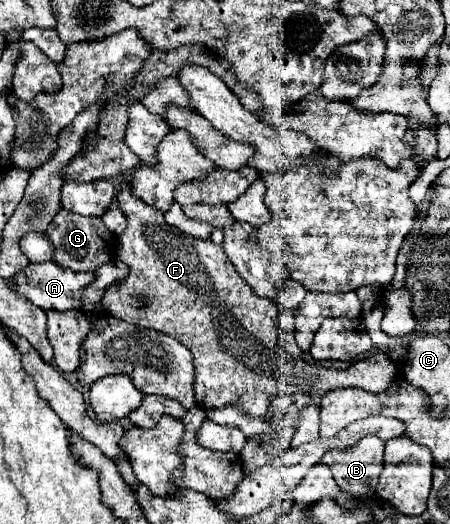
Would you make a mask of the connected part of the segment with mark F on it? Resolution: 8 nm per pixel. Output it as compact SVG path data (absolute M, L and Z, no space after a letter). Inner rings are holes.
M122 182L116 200L118 208L124 212L128 220L126 232L118 238L116 254L122 262L130 266L130 274L122 282L108 286L108 296L102 298L102 306L114 318L120 318L140 328L154 328L160 330L162 334L176 338L194 354L196 364L194 392L196 404L202 410L222 408L224 404L232 404L232 400L240 400L240 408L244 408L244 412L248 412L250 416L264 416L262 410L270 404L272 396L292 394L298 392L300 388L310 388L310 392L318 394L336 388L364 388L370 392L382 392L394 380L396 362L380 352L360 358L348 370L328 370L284 352L276 342L276 318L278 318L276 304L252 292L252 288L240 278L240 274L236 272L236 268L232 266L232 262L228 260L220 246L216 246L210 240L196 240L188 234L182 234L178 228L168 226L164 222L164 216L154 208L148 208L148 204L144 204L140 198L136 198L130 192L130 184L126 182ZM140 298L146 298L144 308L136 308Z

